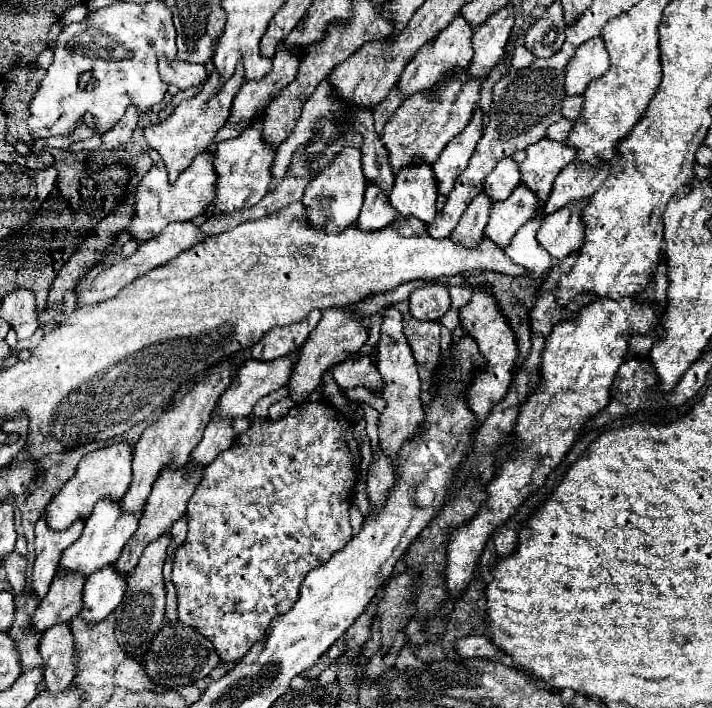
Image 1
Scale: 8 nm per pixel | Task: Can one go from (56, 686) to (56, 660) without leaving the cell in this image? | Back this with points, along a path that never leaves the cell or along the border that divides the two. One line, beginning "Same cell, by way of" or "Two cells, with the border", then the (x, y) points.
Same cell, by way of (65, 679)

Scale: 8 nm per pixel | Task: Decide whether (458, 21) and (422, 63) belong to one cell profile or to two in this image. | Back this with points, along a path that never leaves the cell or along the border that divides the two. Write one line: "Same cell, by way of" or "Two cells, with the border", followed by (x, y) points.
Same cell, by way of (430, 57)

